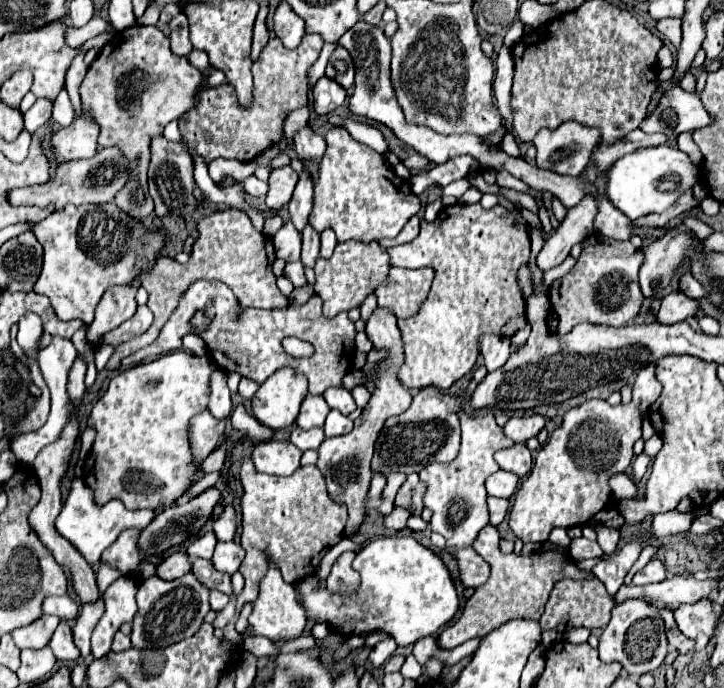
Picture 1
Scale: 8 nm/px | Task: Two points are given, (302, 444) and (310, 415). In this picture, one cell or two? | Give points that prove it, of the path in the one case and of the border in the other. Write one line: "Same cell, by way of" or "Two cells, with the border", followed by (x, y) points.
Two cells, with the border (298, 427), (302, 428), (303, 430), (310, 430), (311, 428), (322, 427)

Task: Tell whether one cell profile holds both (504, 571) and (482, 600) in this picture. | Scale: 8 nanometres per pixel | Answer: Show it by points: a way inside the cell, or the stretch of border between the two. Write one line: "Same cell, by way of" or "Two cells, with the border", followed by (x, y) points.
Same cell, by way of (493, 585)

